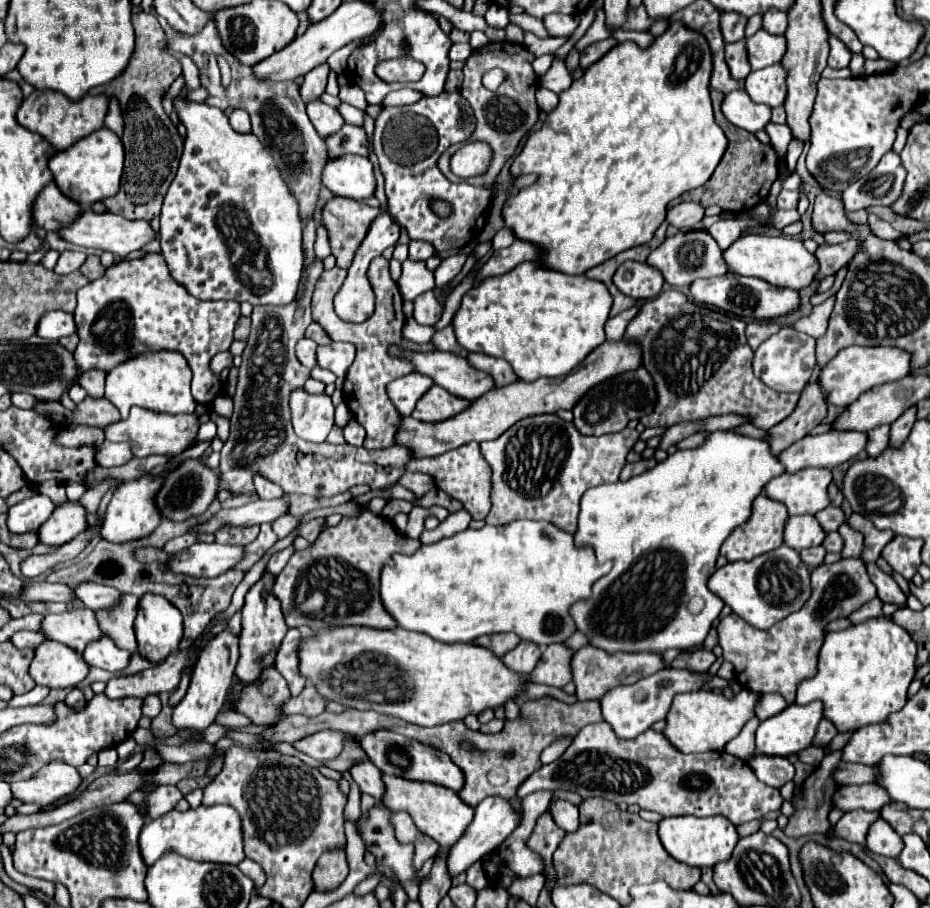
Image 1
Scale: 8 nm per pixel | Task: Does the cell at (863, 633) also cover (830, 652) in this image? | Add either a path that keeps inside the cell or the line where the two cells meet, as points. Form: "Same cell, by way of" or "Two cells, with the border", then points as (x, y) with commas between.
Same cell, by way of (833, 647)

